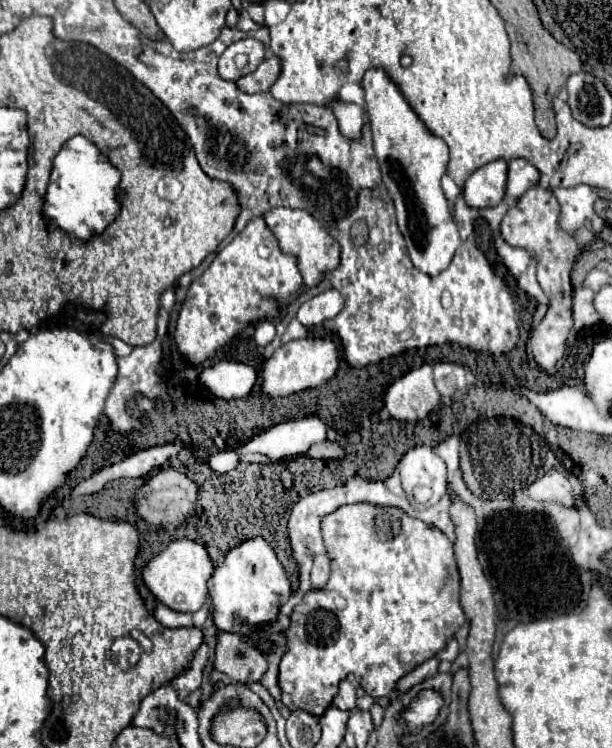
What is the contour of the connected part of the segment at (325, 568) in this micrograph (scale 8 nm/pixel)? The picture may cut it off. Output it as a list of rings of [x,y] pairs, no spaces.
[[[326,554],[316,556],[314,566],[312,566],[312,586],[316,590],[320,590],[320,588],[324,588],[328,578],[330,578],[330,560],[328,560],[328,556]]]

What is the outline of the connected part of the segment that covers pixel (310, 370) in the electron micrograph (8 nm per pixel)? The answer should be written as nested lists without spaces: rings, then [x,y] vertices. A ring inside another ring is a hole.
[[[302,338],[282,344],[262,370],[262,394],[270,398],[290,396],[306,388],[316,388],[326,384],[338,370],[338,350],[332,340],[324,338]]]

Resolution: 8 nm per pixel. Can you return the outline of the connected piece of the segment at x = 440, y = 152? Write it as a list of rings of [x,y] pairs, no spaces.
[[[368,70],[364,74],[362,88],[366,94],[366,110],[370,116],[382,182],[394,200],[398,228],[406,240],[410,260],[420,272],[438,276],[448,268],[454,252],[460,246],[458,228],[454,224],[448,200],[440,188],[440,178],[446,174],[448,164],[448,146],[424,126],[402,92],[382,70]]]

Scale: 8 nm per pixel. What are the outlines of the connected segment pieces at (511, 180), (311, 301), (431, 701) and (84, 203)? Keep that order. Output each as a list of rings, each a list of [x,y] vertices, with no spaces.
[[[518,158],[508,164],[508,184],[506,184],[506,196],[520,198],[526,190],[536,186],[540,180],[540,172],[528,160]]]
[[[330,288],[308,298],[298,310],[298,320],[304,326],[316,326],[322,324],[324,320],[334,318],[342,310],[342,306],[344,306],[344,298],[340,296],[340,292]]]
[[[424,690],[412,704],[412,710],[404,712],[402,718],[406,720],[406,724],[410,726],[412,732],[416,732],[420,726],[430,724],[436,720],[438,710],[442,706],[442,696],[434,690]]]
[[[86,136],[70,138],[54,158],[50,182],[42,200],[46,228],[50,232],[60,228],[70,236],[88,242],[92,236],[102,234],[106,226],[116,220],[122,206],[120,200],[120,170],[110,164],[108,156],[102,154]]]

